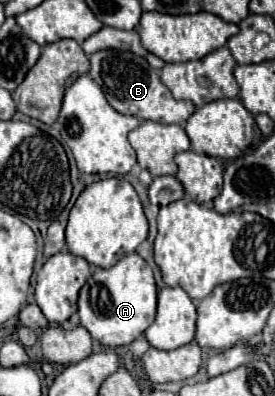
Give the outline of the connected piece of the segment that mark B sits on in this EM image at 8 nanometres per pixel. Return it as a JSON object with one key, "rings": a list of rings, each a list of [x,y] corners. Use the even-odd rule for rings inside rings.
{"rings":[[[97,51],[91,57],[91,77],[105,93],[109,105],[123,113],[123,115],[135,115],[145,121],[155,123],[177,123],[183,125],[193,115],[195,105],[191,101],[177,101],[173,99],[171,91],[161,83],[157,71],[149,67],[149,63],[143,57],[133,55],[131,51]]]}

